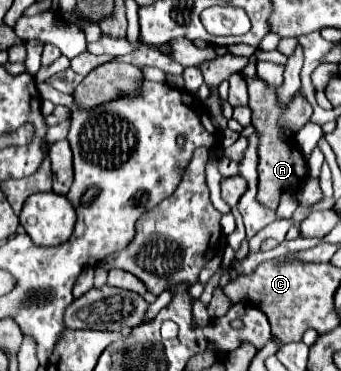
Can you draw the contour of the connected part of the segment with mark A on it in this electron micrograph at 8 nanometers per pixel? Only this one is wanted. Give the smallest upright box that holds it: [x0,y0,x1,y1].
[245,75,313,209]

